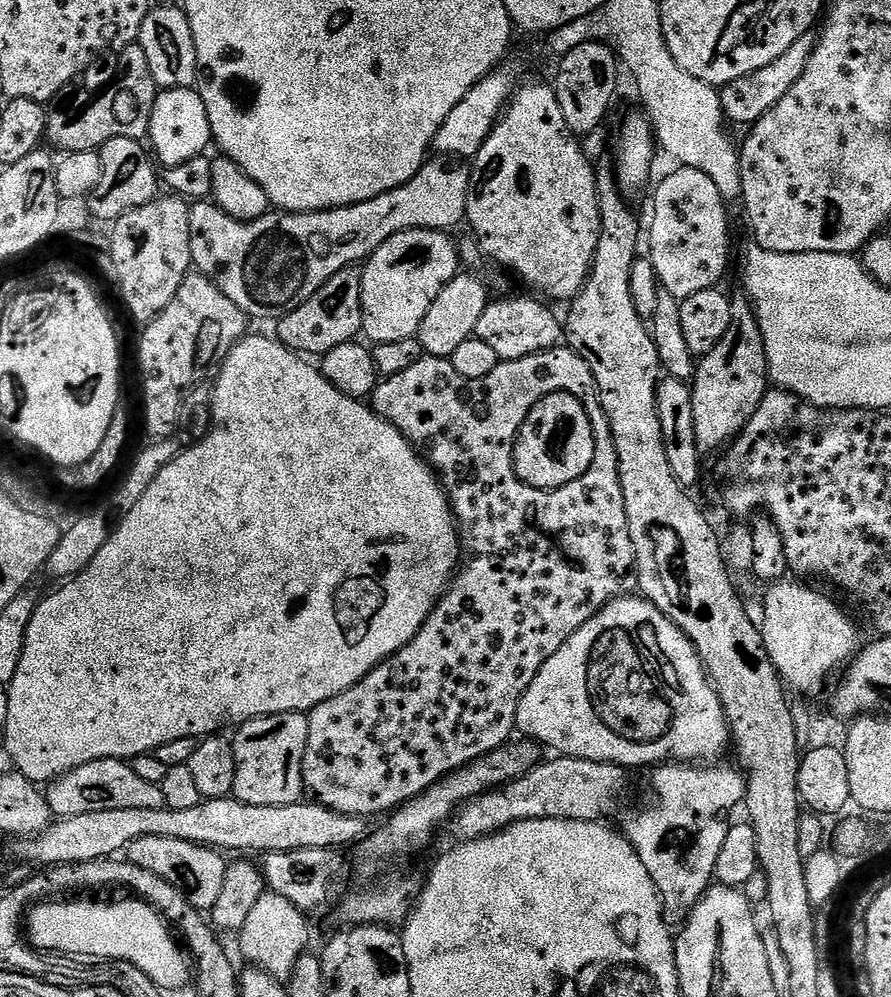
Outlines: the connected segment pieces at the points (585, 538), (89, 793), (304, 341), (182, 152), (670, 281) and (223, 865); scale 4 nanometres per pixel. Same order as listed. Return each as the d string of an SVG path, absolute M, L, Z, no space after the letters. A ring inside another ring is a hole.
M557 346L539 352L538 354L530 354L526 358L518 358L517 360L501 360L498 366L494 366L494 370L490 370L490 374L486 374L486 378L462 378L462 374L458 374L458 370L454 370L451 359L443 356L429 356L424 354L420 360L413 363L412 366L406 368L402 373L394 374L393 376L385 376L377 383L376 388L372 391L370 397L370 407L379 414L386 422L390 422L395 428L402 433L405 438L412 444L412 447L422 453L423 459L427 461L433 472L436 473L441 484L444 485L445 492L448 493L448 502L452 505L452 514L458 529L460 537L460 547L463 555L467 557L459 565L458 571L453 575L450 581L450 587L445 591L444 595L436 601L432 608L432 613L426 618L426 622L418 630L418 634L407 644L402 646L402 650L398 650L390 658L386 658L374 670L370 670L370 674L366 674L366 678L362 678L354 686L350 686L350 690L342 690L342 694L338 694L334 698L330 698L326 702L322 702L313 708L311 712L307 713L308 718L308 733L306 734L306 754L302 758L302 782L304 783L304 791L315 803L326 806L330 810L334 810L338 814L346 814L347 816L363 816L365 818L373 818L378 812L383 814L391 813L393 810L405 804L406 801L412 800L415 796L420 796L423 792L427 792L428 787L432 784L438 783L443 776L449 776L451 772L457 771L466 764L472 763L474 760L479 760L481 756L486 756L493 752L496 748L500 748L503 744L509 743L513 739L512 732L517 731L516 715L518 714L518 706L520 705L520 696L526 694L526 690L530 686L530 682L534 682L534 678L538 674L538 670L542 670L542 666L554 654L558 654L558 650L566 642L566 638L570 638L570 634L574 634L574 630L578 630L586 622L590 622L590 618L594 618L599 612L604 609L608 601L623 596L629 591L628 588L633 587L634 584L634 569L636 566L636 555L634 554L634 546L630 538L630 526L626 522L626 502L622 498L622 486L620 485L620 471L618 470L618 454L614 450L614 442L610 434L610 426L606 414L600 405L600 398L596 394L596 383L590 374L590 366L586 366L586 362L582 358L578 358L578 354L572 351L567 346ZM548 396L560 396L560 404L548 404L545 408L540 408L537 412L532 412L532 408L537 404L544 404L548 400ZM527 424L532 424L532 429L524 436L524 444L520 441L520 431L523 430ZM524 448L524 456L532 464L560 464L565 460L568 463L568 472L572 476L576 476L576 480L568 480L565 484L560 484L557 488L535 488L532 484L527 484L526 481L520 480L520 472L516 469L516 459L520 456L520 451Z
M95 760L86 762L86 766L78 766L47 785L46 799L56 818L94 814L102 810L158 810L164 807L160 785L138 778L131 763L123 760Z
M349 266L334 274L334 278L330 278L330 282L326 282L326 286L316 291L305 304L298 306L298 310L279 317L275 325L275 339L291 352L299 352L308 358L319 358L334 350L334 346L353 343L361 335L364 326L360 274L361 269L356 266Z
M166 88L157 91L154 110L150 114L147 139L152 140L151 151L164 168L182 166L205 155L213 138L206 114L206 102L202 102L199 91L196 88Z
M676 166L673 169L673 172L657 186L656 197L652 200L652 225L649 228L647 225L646 228L646 240L648 236L648 252L646 252L646 256L647 259L652 261L659 287L668 291L674 299L681 301L707 288L717 287L721 283L719 280L723 278L724 271L728 268L728 214L724 210L726 202L722 198L722 194L718 194L718 186L714 186L714 182L706 174L702 174L702 170L694 170L683 166Z
M143 836L130 842L126 849L126 859L134 866L142 866L142 870L150 870L150 874L158 874L158 878L166 878L166 882L177 888L186 898L186 902L190 902L190 906L201 910L211 910L214 902L218 902L218 893L222 890L222 881L226 879L226 870L229 866L229 861L215 848L206 848L194 842L182 842L178 838L153 836Z

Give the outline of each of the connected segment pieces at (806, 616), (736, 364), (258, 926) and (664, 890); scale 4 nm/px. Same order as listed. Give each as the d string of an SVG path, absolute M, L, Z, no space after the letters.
M777 581L769 587L759 629L764 649L785 685L791 691L816 694L832 672L851 661L862 639L851 618L832 599L802 585L805 583L790 581Z
M742 294L737 296L731 299L732 320L727 334L723 335L718 343L697 361L694 376L690 381L695 441L698 442L699 452L702 456L708 456L718 449L721 451L739 435L746 422L753 416L754 410L761 404L770 382L765 346L762 342L760 326L752 309L752 303Z
M265 891L258 903L251 908L246 918L246 926L238 934L240 952L248 959L247 963L254 968L260 968L276 980L287 981L294 970L298 958L309 947L308 924L305 913L300 912L286 898L278 894Z
M665 762L653 767L649 800L641 808L623 813L625 816L622 835L630 842L630 846L634 846L638 858L642 858L642 866L646 866L646 874L650 874L656 893L660 895L664 923L669 926L683 925L688 915L695 910L696 903L713 887L718 853L722 850L730 827L730 820L724 815L735 804L736 807L743 805L746 777L739 767L731 768L724 763L712 762L707 766L701 766L696 762Z

